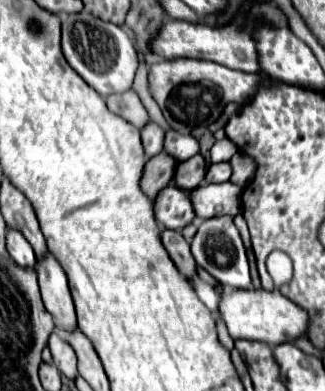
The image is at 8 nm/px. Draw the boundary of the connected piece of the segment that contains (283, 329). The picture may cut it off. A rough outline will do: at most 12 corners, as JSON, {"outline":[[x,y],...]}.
{"outline":[[265,289],[221,293],[233,339],[293,343],[309,315]]}

